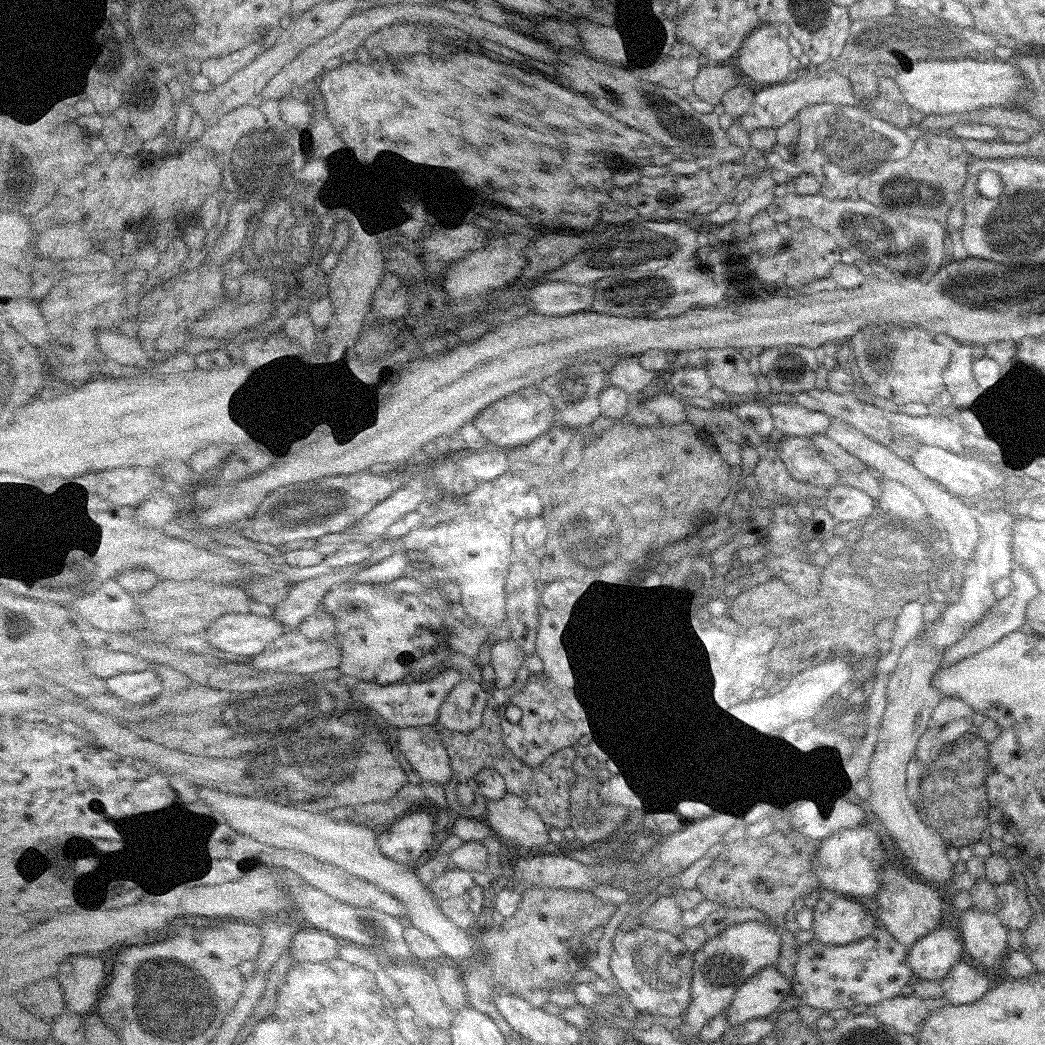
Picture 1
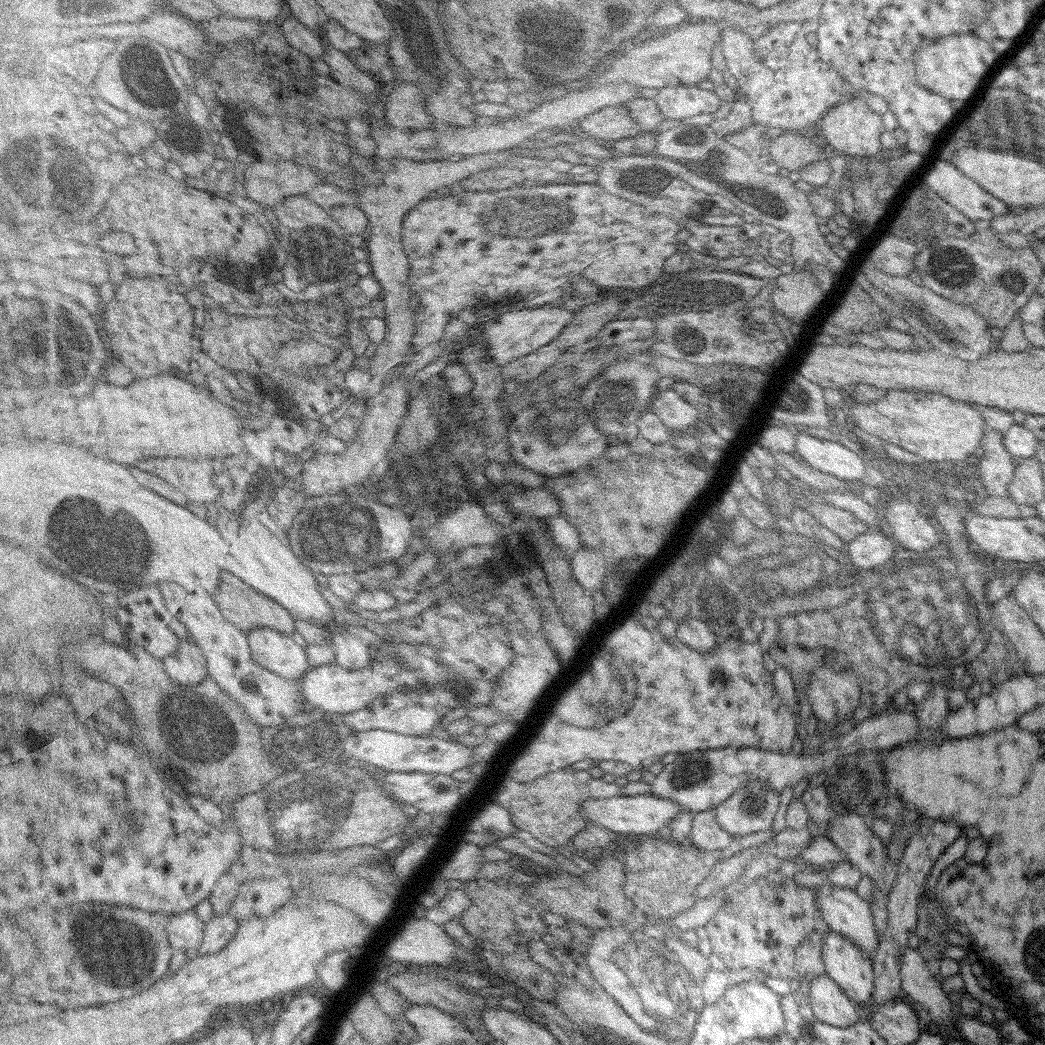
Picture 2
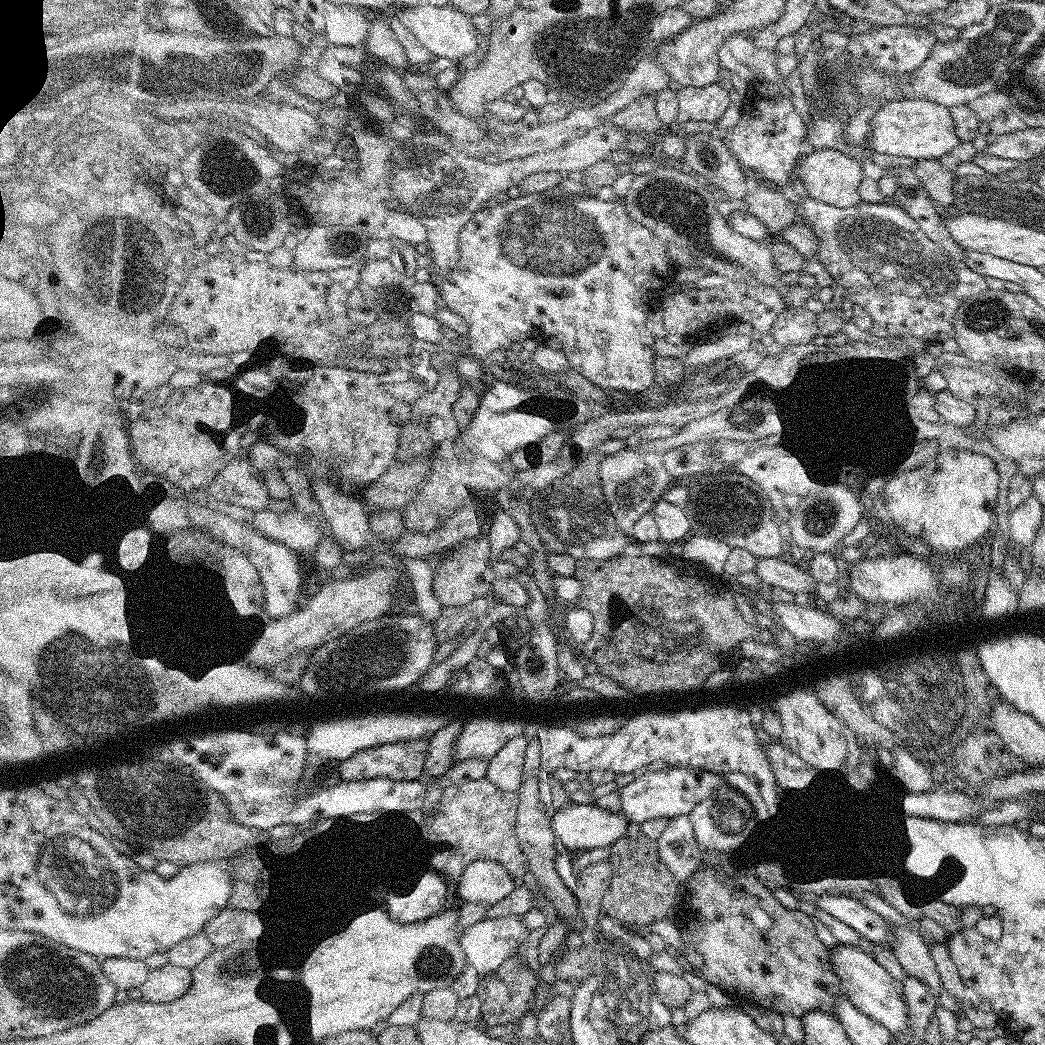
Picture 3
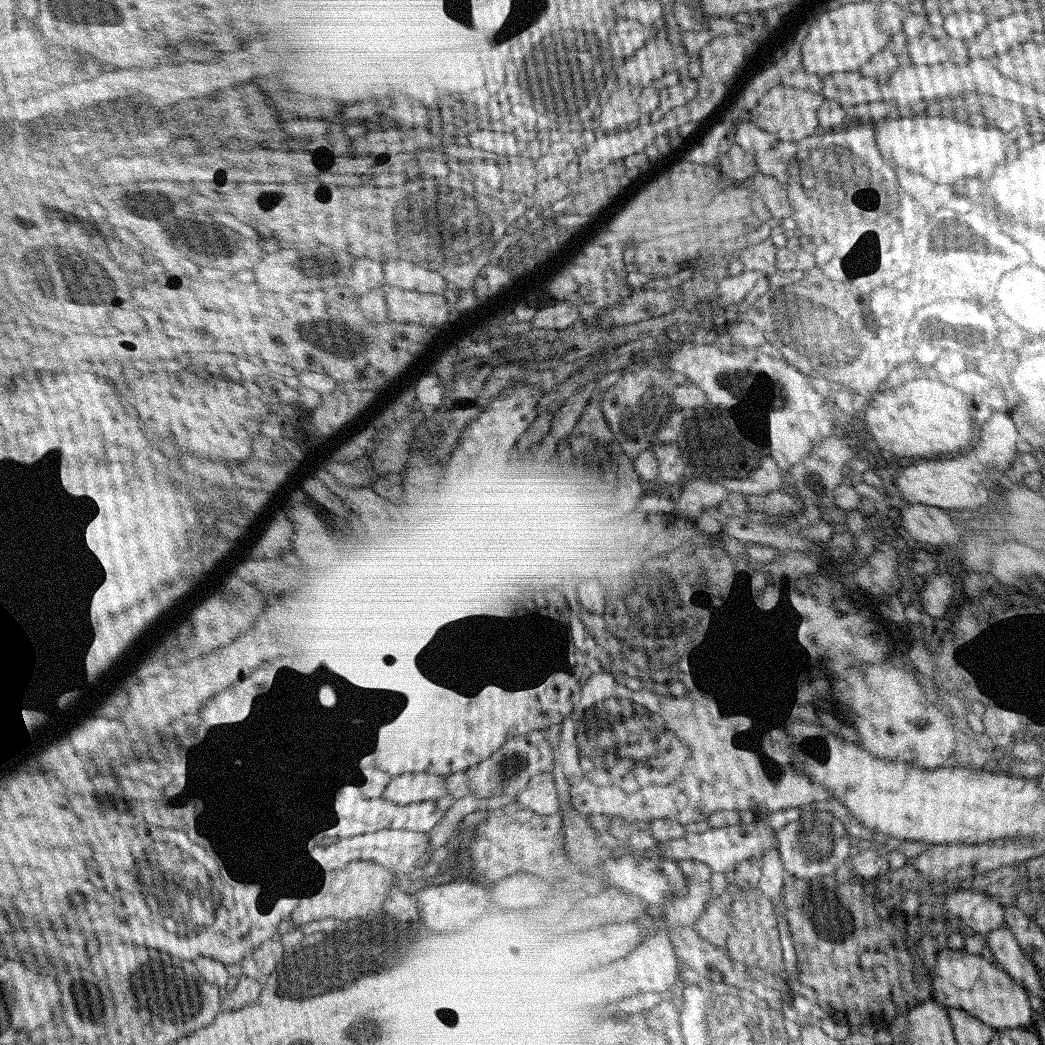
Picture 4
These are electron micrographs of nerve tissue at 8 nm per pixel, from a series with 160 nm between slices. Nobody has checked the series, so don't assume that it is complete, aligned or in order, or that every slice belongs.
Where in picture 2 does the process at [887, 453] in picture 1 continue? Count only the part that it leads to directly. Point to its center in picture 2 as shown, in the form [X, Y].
[1009, 617]

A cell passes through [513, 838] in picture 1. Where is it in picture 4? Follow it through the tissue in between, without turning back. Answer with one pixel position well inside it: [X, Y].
[522, 892]

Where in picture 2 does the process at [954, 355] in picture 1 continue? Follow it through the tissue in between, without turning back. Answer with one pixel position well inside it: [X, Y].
[998, 468]

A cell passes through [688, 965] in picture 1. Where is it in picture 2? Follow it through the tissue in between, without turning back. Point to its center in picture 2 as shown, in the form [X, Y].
[651, 983]

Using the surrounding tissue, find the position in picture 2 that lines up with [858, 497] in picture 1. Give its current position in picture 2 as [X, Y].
[886, 545]

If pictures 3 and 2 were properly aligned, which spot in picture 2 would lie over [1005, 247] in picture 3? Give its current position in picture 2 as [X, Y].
[988, 179]

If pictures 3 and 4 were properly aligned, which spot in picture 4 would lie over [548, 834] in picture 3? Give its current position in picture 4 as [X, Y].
[606, 851]

